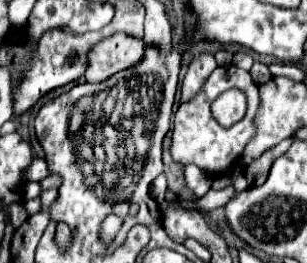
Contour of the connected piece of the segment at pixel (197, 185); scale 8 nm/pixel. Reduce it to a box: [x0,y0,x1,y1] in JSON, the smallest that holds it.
[185,164,211,198]

